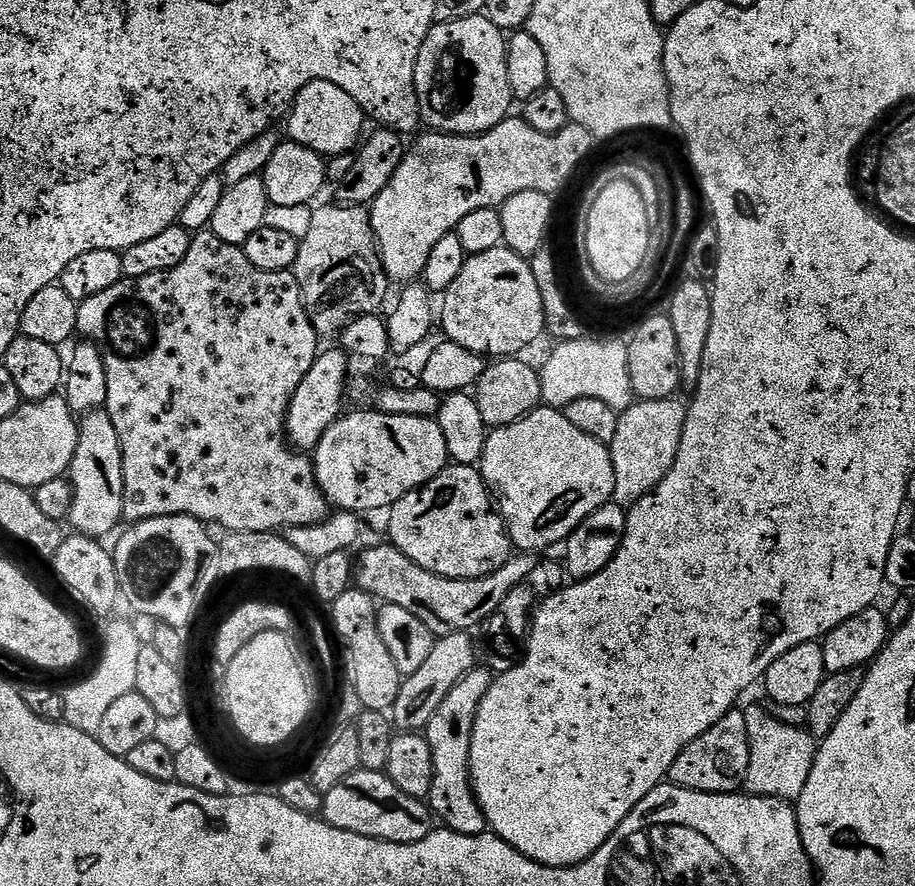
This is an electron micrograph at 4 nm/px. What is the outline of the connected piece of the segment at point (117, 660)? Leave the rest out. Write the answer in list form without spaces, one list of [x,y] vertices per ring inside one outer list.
[[[116,618],[110,621],[104,634],[104,653],[100,656],[100,665],[85,680],[63,689],[63,723],[74,730],[82,730],[87,736],[95,736],[98,726],[102,726],[104,716],[110,710],[110,705],[118,702],[118,698],[136,691],[138,654],[141,647],[140,636],[128,619]]]

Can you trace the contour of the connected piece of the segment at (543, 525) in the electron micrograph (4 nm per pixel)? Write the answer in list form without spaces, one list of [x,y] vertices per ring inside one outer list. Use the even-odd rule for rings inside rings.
[[[541,406],[510,426],[491,429],[478,467],[504,519],[509,540],[524,554],[540,554],[543,548],[563,545],[568,535],[594,510],[606,506],[614,494],[611,447],[598,442],[598,438],[590,438],[590,434],[582,434],[558,408]]]

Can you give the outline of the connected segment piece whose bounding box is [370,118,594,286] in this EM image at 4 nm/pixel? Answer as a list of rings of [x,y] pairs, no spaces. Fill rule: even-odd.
[[[523,118],[504,120],[498,126],[491,128],[489,132],[481,132],[479,136],[451,136],[449,132],[435,130],[428,130],[425,133],[425,136],[422,136],[422,134],[417,135],[411,141],[410,147],[405,151],[402,162],[398,166],[398,170],[394,170],[394,178],[390,178],[386,190],[382,190],[382,194],[378,194],[378,198],[373,200],[370,205],[372,229],[376,235],[376,247],[380,250],[380,261],[384,267],[384,273],[388,275],[389,281],[396,283],[397,280],[400,286],[419,281],[423,277],[426,270],[426,261],[430,259],[430,250],[434,250],[435,244],[442,238],[446,238],[446,234],[455,232],[458,222],[462,222],[462,218],[466,218],[466,214],[471,214],[474,210],[499,208],[501,204],[505,204],[507,200],[514,198],[514,194],[522,194],[526,190],[556,194],[556,191],[575,174],[576,167],[587,158],[588,151],[594,147],[591,134],[582,126],[569,122],[565,128],[558,130],[558,134],[542,134],[542,130],[534,130],[534,126],[530,126]]]

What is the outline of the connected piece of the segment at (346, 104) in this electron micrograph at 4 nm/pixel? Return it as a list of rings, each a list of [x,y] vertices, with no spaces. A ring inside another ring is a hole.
[[[325,80],[310,82],[298,93],[290,105],[287,120],[288,140],[306,146],[325,158],[351,153],[361,143],[360,131],[366,125],[364,111],[358,102],[354,102],[354,98],[350,98],[342,86],[334,86],[334,82]]]

